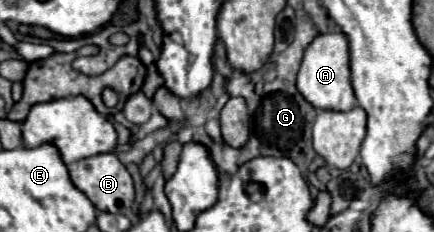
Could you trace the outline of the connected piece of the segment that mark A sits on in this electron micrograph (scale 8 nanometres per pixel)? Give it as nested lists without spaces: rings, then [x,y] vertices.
[[[341,31],[321,33],[305,49],[301,69],[297,75],[297,89],[317,109],[349,111],[357,103],[349,75],[351,73],[349,73],[349,41],[347,41],[347,35]]]

